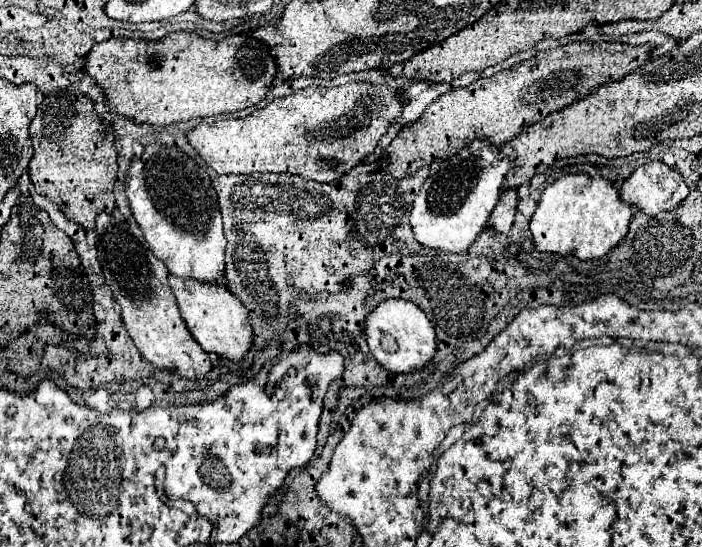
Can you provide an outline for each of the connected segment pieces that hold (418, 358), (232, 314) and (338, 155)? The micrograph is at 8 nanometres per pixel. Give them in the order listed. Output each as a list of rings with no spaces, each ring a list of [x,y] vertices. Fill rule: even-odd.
[[[387,299],[381,305],[377,305],[377,309],[365,321],[365,333],[367,333],[367,343],[369,343],[373,357],[383,369],[391,373],[421,371],[431,363],[437,351],[437,335],[435,335],[431,321],[417,305],[403,301],[403,299]],[[385,335],[391,335],[397,341],[397,351],[391,353],[383,347],[381,341]]]
[[[169,275],[171,291],[177,297],[179,311],[183,321],[187,323],[193,339],[203,347],[205,353],[215,353],[219,357],[225,357],[229,361],[243,361],[245,353],[253,345],[253,329],[249,323],[249,313],[239,303],[239,299],[221,285],[209,285],[195,279],[181,279],[175,275]]]
[[[347,83],[347,85],[339,85],[339,87],[305,87],[305,89],[299,89],[295,91],[293,95],[289,97],[281,97],[281,99],[275,99],[271,101],[267,107],[263,109],[255,109],[251,115],[243,117],[243,119],[225,119],[225,121],[217,121],[217,123],[199,123],[195,129],[191,129],[187,133],[187,141],[189,145],[197,151],[197,155],[217,173],[253,173],[253,171],[269,171],[269,173],[291,173],[291,175],[299,175],[303,179],[311,179],[311,181],[319,181],[323,179],[325,183],[331,183],[335,179],[341,179],[347,171],[351,171],[355,165],[359,165],[365,155],[373,153],[377,141],[387,133],[389,125],[401,115],[401,109],[403,109],[403,101],[399,99],[399,93],[393,93],[391,89],[383,87],[383,85],[369,85],[369,83]]]

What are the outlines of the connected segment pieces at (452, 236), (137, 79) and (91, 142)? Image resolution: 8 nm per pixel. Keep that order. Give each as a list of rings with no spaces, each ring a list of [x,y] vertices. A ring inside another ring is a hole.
[[[475,139],[467,149],[439,163],[439,171],[419,189],[409,225],[415,239],[429,247],[447,253],[463,253],[471,247],[475,237],[487,227],[489,213],[501,197],[501,185],[511,167],[511,161],[487,141]]]
[[[185,31],[157,41],[111,37],[87,53],[83,69],[103,89],[111,113],[149,125],[169,125],[251,107],[267,95],[277,73],[275,59],[257,39],[231,35],[215,43]]]
[[[51,93],[43,99],[43,103],[37,109],[37,115],[29,127],[31,143],[33,143],[33,159],[29,163],[29,177],[37,189],[39,195],[51,199],[67,219],[73,223],[79,223],[85,231],[95,227],[95,217],[99,213],[113,213],[115,209],[115,197],[113,187],[117,181],[117,151],[115,151],[115,137],[113,131],[99,125],[101,119],[93,109],[91,99],[85,95],[75,93]]]

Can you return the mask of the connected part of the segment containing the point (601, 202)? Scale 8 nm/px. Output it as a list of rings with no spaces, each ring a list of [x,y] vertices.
[[[563,175],[547,185],[541,201],[531,217],[529,233],[533,247],[541,253],[555,253],[561,257],[573,255],[581,261],[599,259],[607,255],[627,235],[633,207],[621,203],[619,191],[609,179],[589,175]]]

